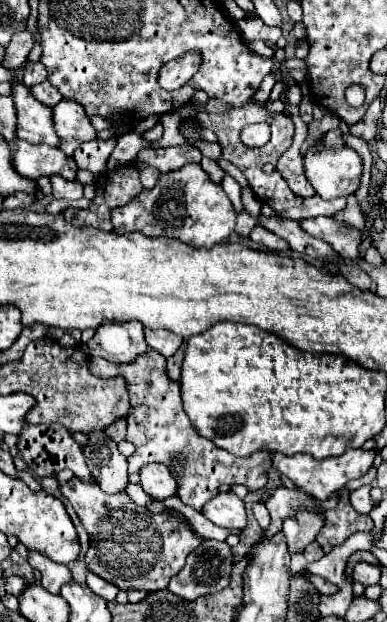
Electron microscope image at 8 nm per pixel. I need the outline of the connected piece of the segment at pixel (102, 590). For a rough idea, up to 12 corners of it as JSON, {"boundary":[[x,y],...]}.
{"boundary":[[87,573],[87,585],[95,595],[113,601],[119,593],[115,585]]}

